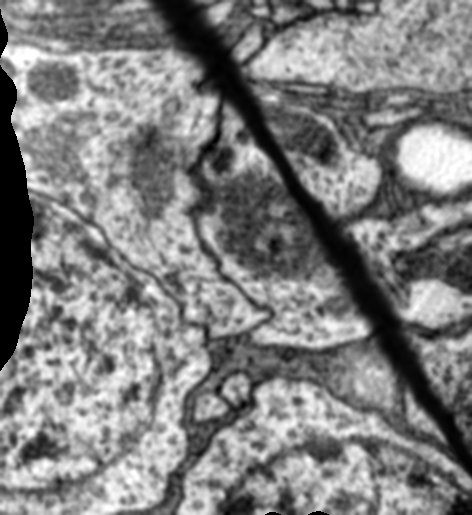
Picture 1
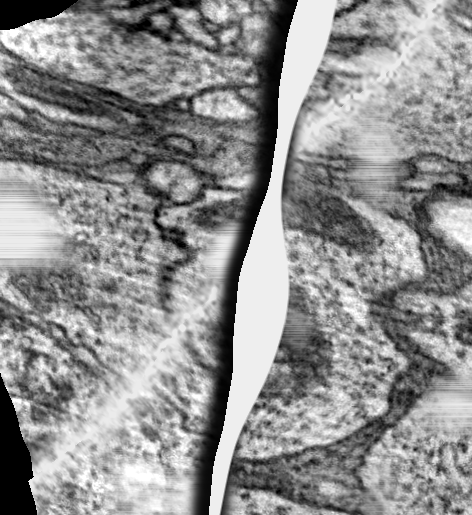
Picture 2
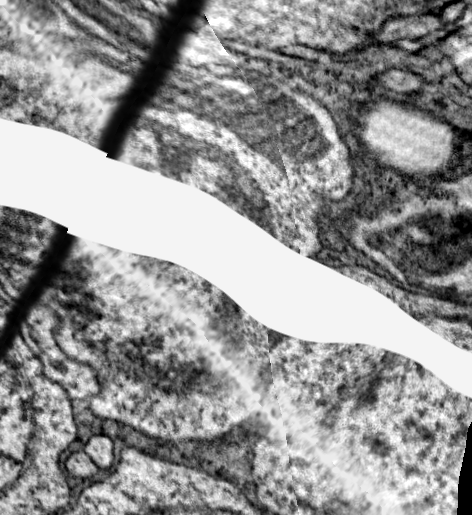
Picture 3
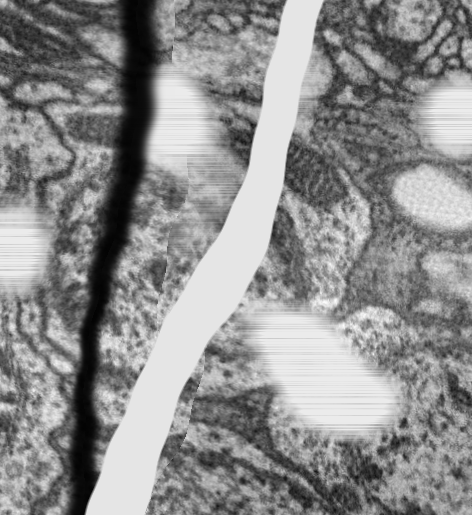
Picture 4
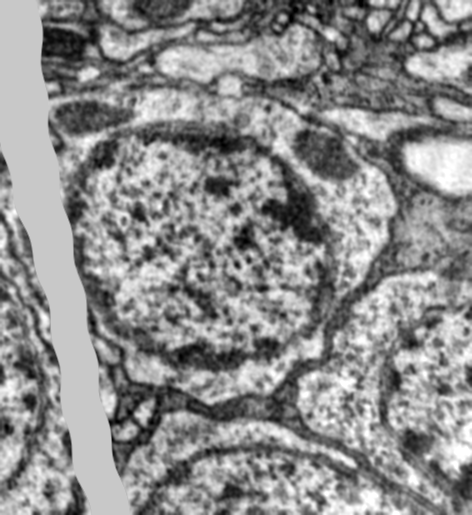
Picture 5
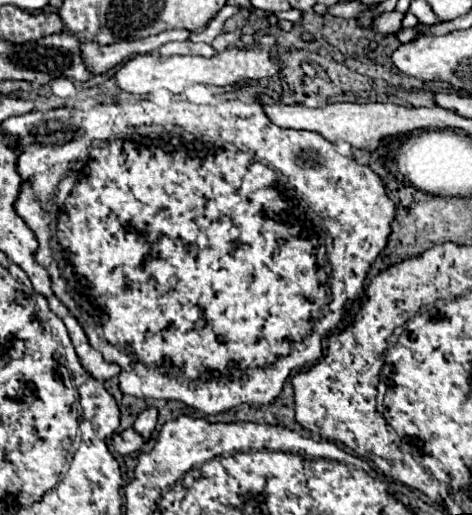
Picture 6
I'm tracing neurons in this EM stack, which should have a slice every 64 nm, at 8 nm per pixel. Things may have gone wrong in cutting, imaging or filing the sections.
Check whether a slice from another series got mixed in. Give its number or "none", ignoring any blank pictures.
none

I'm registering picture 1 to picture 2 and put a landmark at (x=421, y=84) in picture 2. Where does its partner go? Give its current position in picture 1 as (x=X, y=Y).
(x=404, y=11)

